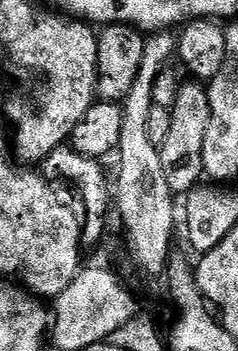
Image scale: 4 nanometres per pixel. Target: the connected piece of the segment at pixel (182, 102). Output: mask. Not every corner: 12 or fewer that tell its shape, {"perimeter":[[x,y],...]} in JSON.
{"perimeter":[[179,86],[159,146],[173,194],[204,177],[207,88]]}

